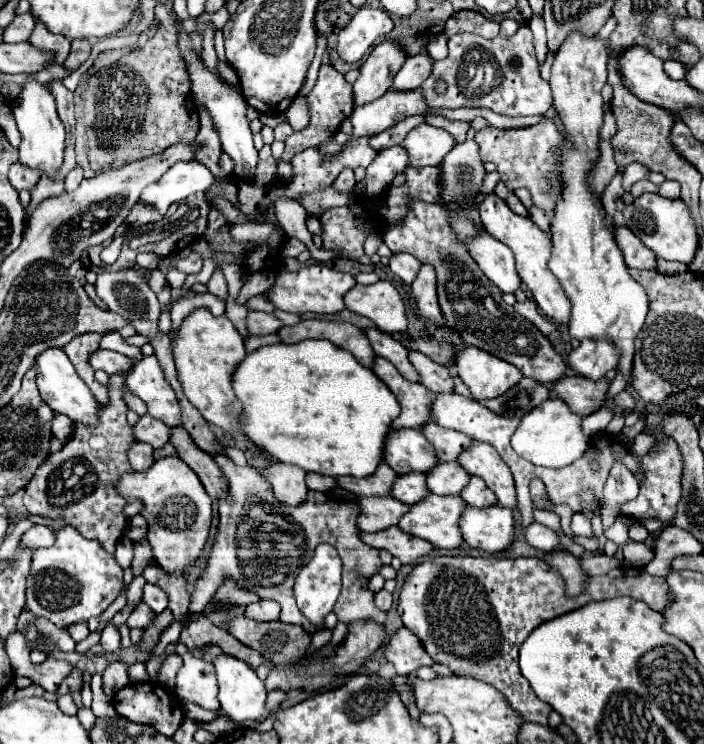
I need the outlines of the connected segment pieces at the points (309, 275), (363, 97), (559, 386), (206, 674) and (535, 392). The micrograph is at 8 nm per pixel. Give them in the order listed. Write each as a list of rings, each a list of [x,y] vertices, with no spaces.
[[[308,265],[298,273],[280,271],[274,287],[266,291],[266,297],[276,309],[290,313],[338,313],[344,309],[344,293],[354,285],[356,281],[348,273],[340,273],[326,265]]]
[[[386,39],[378,43],[368,55],[366,63],[360,67],[360,77],[354,87],[354,105],[366,105],[378,97],[382,97],[390,85],[392,75],[404,65],[408,53],[396,39]]]
[[[562,377],[552,383],[552,391],[558,399],[566,401],[566,405],[578,415],[590,415],[602,405],[602,397],[608,391],[606,379],[590,381],[584,377]]]
[[[178,645],[176,653],[184,659],[176,677],[176,693],[182,701],[190,701],[208,711],[218,711],[218,683],[212,663],[192,657],[184,645]]]
[[[522,379],[518,385],[508,389],[504,395],[496,399],[482,401],[490,411],[502,417],[522,417],[540,403],[544,403],[550,397],[550,389],[534,379]]]

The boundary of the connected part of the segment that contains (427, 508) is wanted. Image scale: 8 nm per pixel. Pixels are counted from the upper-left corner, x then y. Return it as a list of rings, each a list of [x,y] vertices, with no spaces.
[[[430,493],[400,519],[400,529],[430,541],[436,547],[452,549],[462,543],[458,521],[464,509],[462,497],[440,497]]]

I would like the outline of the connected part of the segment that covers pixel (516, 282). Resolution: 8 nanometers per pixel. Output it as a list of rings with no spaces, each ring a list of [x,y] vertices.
[[[452,219],[452,231],[468,245],[470,255],[484,275],[504,293],[516,293],[522,285],[514,267],[514,255],[508,245],[496,241],[488,233],[478,233],[470,219]]]

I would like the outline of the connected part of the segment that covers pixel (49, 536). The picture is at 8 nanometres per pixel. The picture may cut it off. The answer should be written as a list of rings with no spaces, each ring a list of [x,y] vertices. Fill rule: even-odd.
[[[34,525],[22,535],[20,547],[22,549],[36,549],[36,547],[50,547],[54,543],[54,533],[46,525]]]

